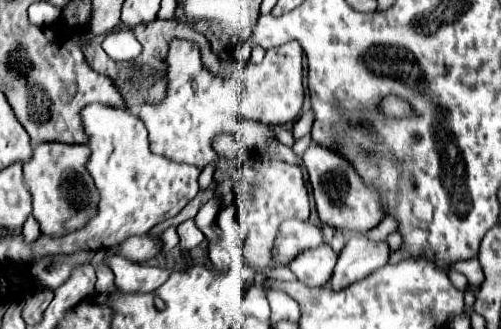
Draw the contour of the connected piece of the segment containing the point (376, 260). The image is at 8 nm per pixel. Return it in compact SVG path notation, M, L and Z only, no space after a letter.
M363 234L351 236L339 254L339 260L335 266L335 276L331 278L331 282L325 288L341 290L347 284L367 278L367 274L373 274L377 268L387 264L389 254L391 254L391 250L385 240L373 242L373 240L365 238Z

